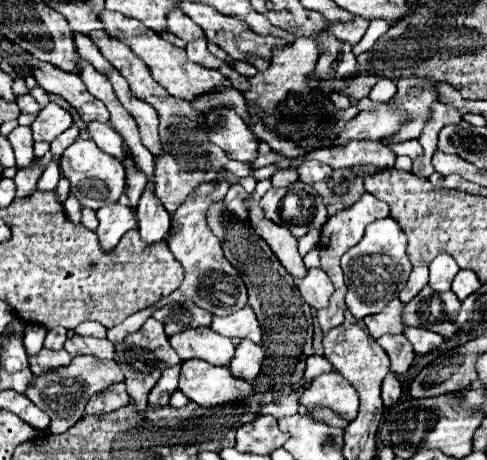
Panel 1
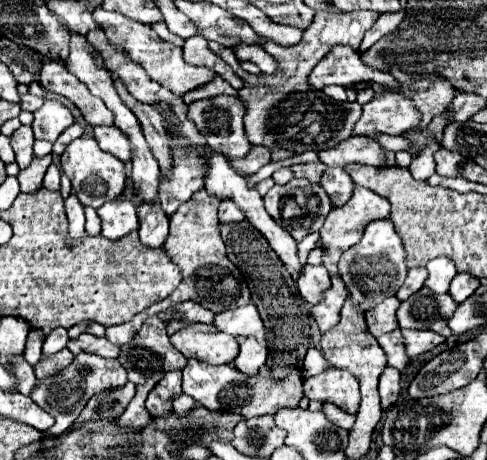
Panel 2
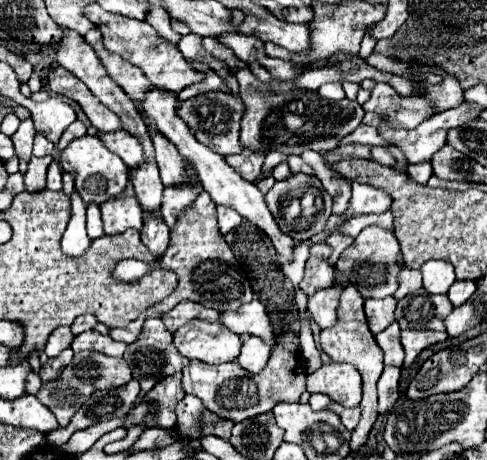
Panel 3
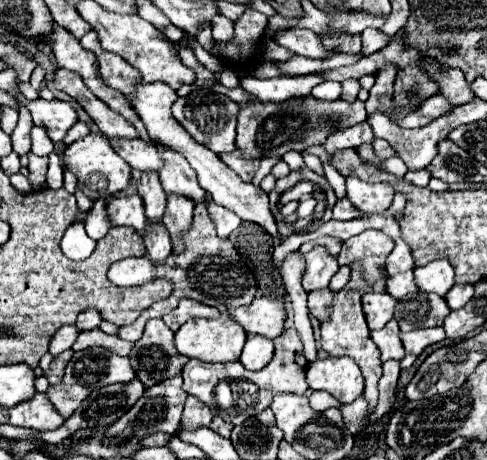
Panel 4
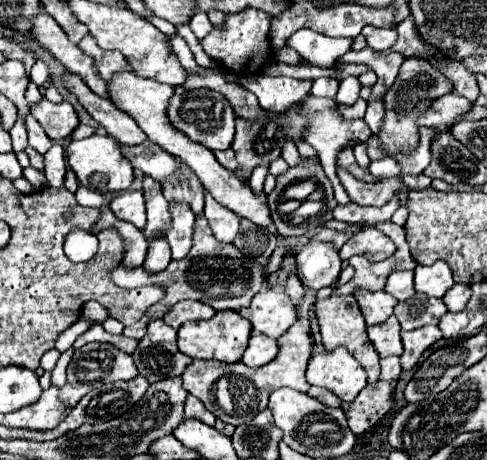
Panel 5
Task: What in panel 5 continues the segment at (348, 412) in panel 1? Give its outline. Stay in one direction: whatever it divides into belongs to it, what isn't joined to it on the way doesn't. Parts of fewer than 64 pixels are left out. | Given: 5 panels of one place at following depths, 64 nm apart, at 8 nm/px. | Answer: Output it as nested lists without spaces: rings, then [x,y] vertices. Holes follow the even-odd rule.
[[[336,348],[324,354],[312,354],[306,370],[306,380],[336,394],[342,402],[352,402],[366,386],[366,372],[346,348]]]

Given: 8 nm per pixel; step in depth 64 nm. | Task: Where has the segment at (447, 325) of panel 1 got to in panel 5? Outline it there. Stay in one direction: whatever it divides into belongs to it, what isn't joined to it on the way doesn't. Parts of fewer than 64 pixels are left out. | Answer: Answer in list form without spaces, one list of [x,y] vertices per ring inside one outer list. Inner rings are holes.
[[[414,294],[410,300],[398,302],[394,308],[394,316],[398,318],[402,330],[416,330],[428,324],[438,324],[446,312],[448,308],[440,298],[424,294]]]

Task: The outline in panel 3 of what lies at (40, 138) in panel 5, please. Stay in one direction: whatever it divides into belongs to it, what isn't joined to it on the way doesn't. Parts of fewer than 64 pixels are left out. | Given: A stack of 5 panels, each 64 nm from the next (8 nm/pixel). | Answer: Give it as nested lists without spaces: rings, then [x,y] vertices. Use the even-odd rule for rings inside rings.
[[[36,134],[36,140],[34,140],[34,156],[46,156],[46,154],[52,154],[52,150],[54,150],[54,144],[46,136]]]

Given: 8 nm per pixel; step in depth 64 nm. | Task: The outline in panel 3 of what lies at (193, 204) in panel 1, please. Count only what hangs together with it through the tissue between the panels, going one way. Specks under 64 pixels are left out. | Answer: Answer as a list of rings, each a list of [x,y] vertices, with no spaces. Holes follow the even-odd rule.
[[[204,190],[198,194],[198,198],[192,202],[192,206],[188,206],[184,212],[178,214],[176,224],[170,230],[168,250],[162,256],[162,268],[174,270],[178,274],[178,288],[168,298],[150,306],[146,312],[142,312],[136,322],[130,322],[124,328],[112,328],[108,334],[112,340],[132,344],[132,340],[138,338],[146,318],[162,316],[164,312],[168,312],[182,300],[192,300],[206,308],[214,308],[218,312],[236,310],[242,304],[252,300],[252,288],[250,288],[246,270],[236,262],[236,258],[232,256],[232,250],[228,248],[226,240],[222,238],[218,222],[216,222],[216,204]]]

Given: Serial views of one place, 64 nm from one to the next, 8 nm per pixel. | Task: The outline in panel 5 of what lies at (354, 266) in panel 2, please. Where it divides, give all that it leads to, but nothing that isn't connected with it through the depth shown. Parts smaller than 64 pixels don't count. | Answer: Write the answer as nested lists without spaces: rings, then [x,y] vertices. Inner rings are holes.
[[[370,226],[370,228],[364,228],[364,230],[356,232],[340,248],[340,258],[348,260],[350,256],[360,254],[360,256],[364,256],[370,262],[380,262],[380,260],[390,258],[394,254],[394,250],[396,250],[394,242],[388,236],[384,236],[380,230]]]

